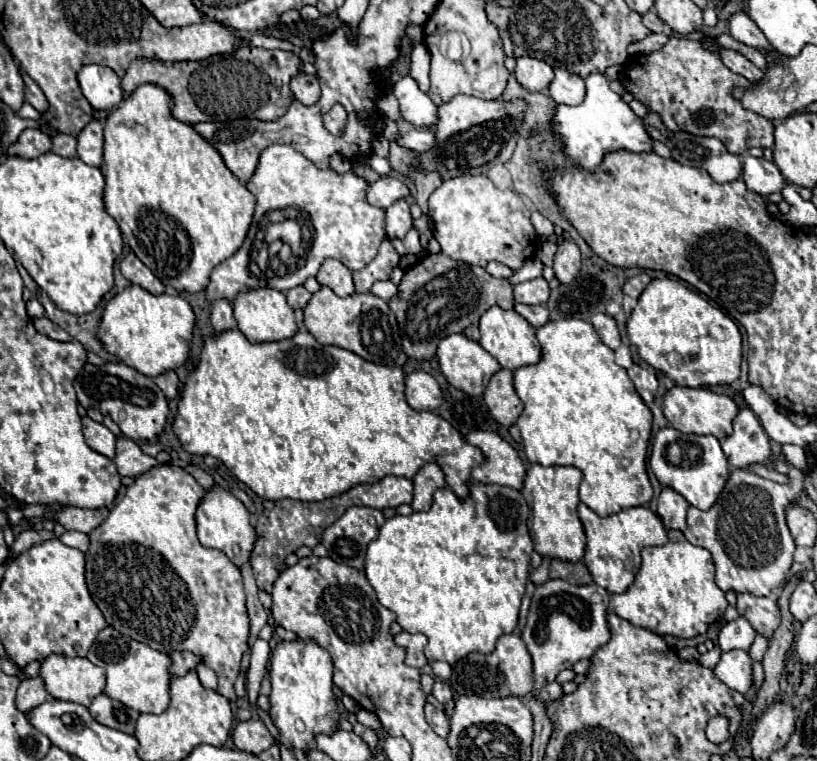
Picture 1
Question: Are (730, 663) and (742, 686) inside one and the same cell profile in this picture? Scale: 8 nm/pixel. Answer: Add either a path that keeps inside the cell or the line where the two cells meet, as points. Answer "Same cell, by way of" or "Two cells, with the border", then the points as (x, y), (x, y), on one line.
Same cell, by way of (738, 675)

